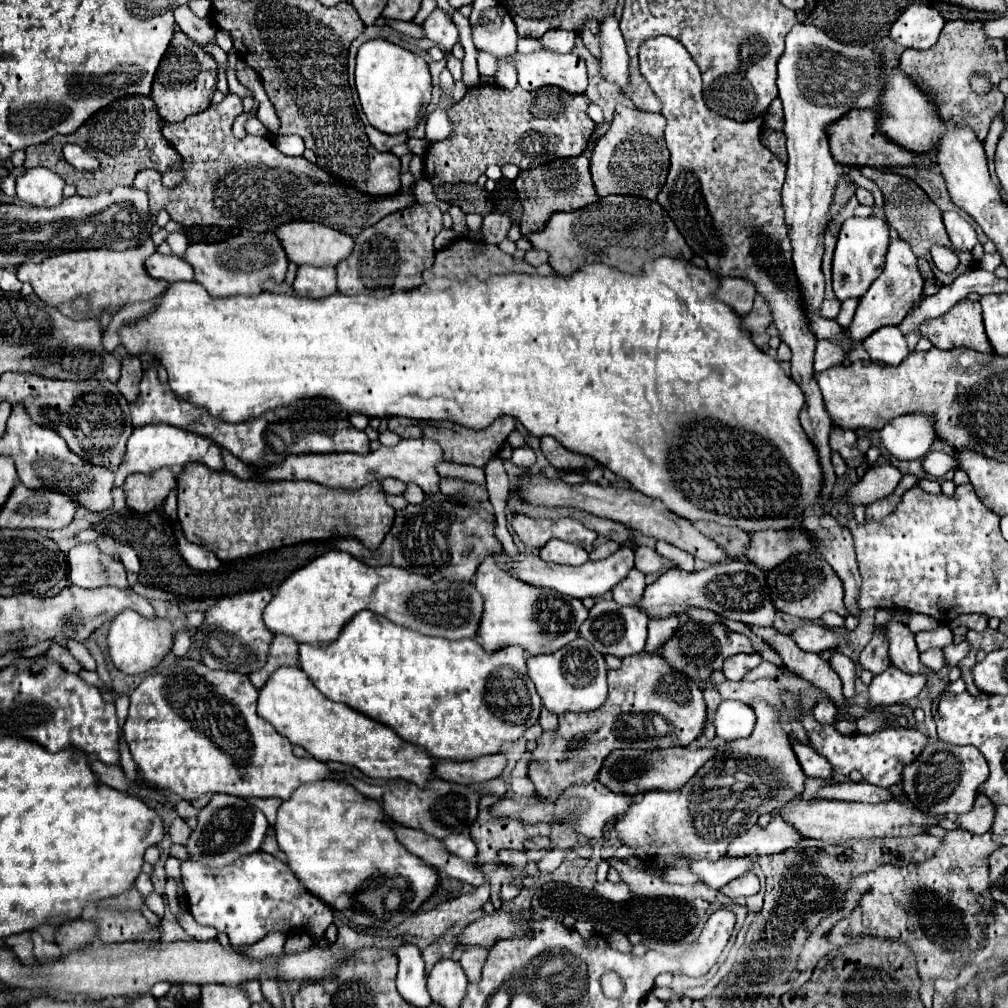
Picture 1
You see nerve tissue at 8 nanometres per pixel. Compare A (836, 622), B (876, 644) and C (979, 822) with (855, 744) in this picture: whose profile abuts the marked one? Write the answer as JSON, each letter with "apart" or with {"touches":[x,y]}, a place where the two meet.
{"A":"apart","B":"apart","C":"apart"}

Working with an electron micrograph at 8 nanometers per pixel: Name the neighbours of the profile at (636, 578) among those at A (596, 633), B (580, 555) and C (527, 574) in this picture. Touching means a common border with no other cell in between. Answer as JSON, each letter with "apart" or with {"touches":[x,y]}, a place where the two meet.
{"A":{"touches":[624,605]},"B":"apart","C":{"touches":[622,580]}}

